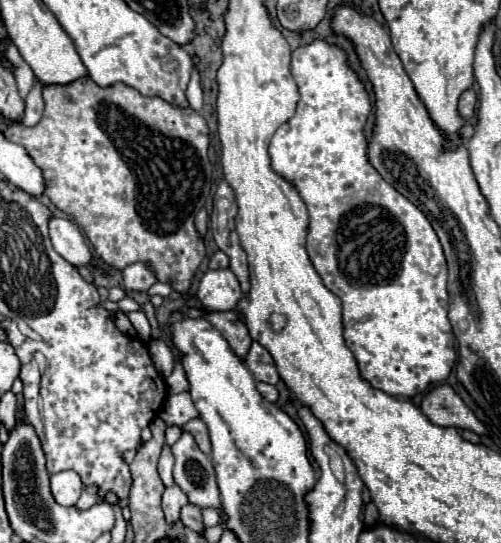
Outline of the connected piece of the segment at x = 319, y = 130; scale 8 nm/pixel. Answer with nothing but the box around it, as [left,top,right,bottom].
[270,41,457,399]

